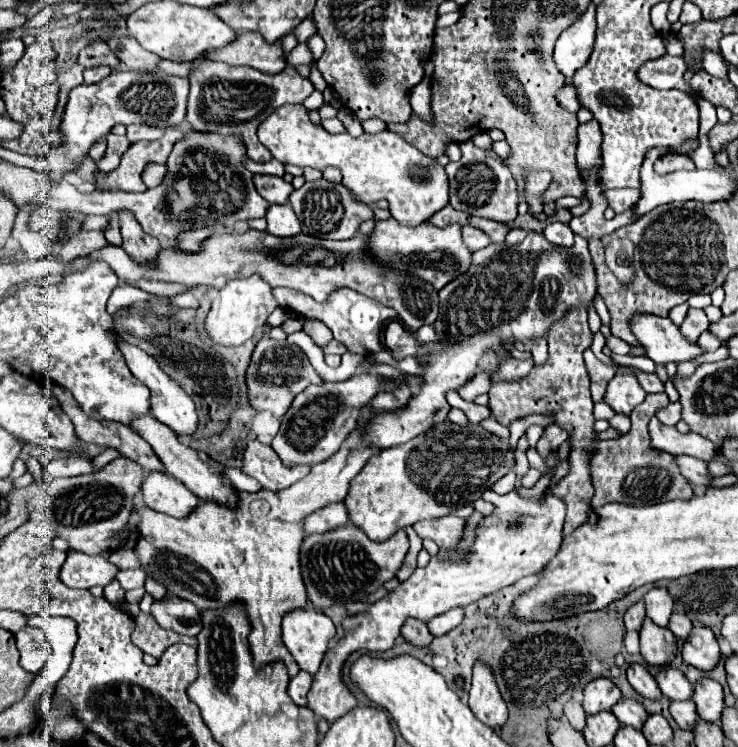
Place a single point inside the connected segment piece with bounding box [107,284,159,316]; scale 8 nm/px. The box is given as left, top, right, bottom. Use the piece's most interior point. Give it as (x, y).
(123, 295)

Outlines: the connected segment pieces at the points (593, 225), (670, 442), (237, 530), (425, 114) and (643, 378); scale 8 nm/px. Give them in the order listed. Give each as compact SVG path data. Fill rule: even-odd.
M588 176L586 180L586 194L588 194L588 200L592 202L592 208L582 214L582 216L574 216L570 220L570 228L582 236L584 240L596 240L596 238L604 238L608 234L612 234L614 230L620 228L620 224L612 220L604 220L604 210L608 208L606 206L606 200L602 198L602 188L596 184L596 176Z
M658 418L650 420L648 434L650 434L652 448L660 448L660 450L670 452L674 456L676 454L690 454L694 458L708 462L720 448L720 446L712 444L710 440L702 438L700 434L694 434L694 432L680 434L674 426L662 424Z
M356 428L344 440L342 448L332 458L312 466L312 470L306 478L302 478L300 482L296 482L290 488L280 490L280 492L268 492L268 490L260 490L254 494L238 492L238 504L236 504L238 508L228 508L224 504L222 506L216 504L214 500L206 500L202 506L196 506L196 510L192 510L188 516L172 518L168 514L152 512L150 508L144 508L144 504L136 504L134 514L138 516L140 538L134 548L134 554L138 556L140 566L144 568L144 572L150 578L164 584L166 590L172 592L174 596L194 602L200 610L218 608L218 606L226 606L234 600L242 600L248 608L248 616L250 616L250 624L252 624L252 632L250 632L248 640L250 640L250 650L252 650L256 666L260 668L274 660L282 660L288 668L288 674L294 676L300 668L280 640L280 630L282 630L280 622L288 610L304 608L308 604L306 588L304 588L302 574L300 574L300 558L298 558L300 544L304 542L302 522L312 512L316 512L328 504L342 502L348 492L350 480L362 470L362 466L368 462L368 458L374 456L378 450L380 448L376 448L376 446L362 444L360 430ZM250 508L264 508L264 512L260 516L254 516L250 512Z
M424 78L416 88L412 88L412 98L410 98L410 104L412 104L414 114L418 114L426 122L430 122L434 118L432 106L430 106L430 100L432 100L430 84L432 84L432 80L430 78Z
M632 370L636 376L638 376L638 382L642 384L642 388L646 388L648 394L654 394L654 392L664 392L664 384L658 380L656 374L646 374L642 370Z

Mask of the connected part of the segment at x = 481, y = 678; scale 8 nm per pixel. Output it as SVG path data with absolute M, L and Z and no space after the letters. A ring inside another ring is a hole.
M478 660L472 670L472 688L470 688L470 710L486 726L502 726L508 718L506 704L500 696L494 672L490 664Z

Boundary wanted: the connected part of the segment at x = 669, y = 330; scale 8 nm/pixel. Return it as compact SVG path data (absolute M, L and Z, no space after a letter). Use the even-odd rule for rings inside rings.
M652 314L632 316L632 334L636 340L640 340L656 364L694 360L698 354L702 354L694 342L688 342L680 334L678 326L674 326L670 318Z

